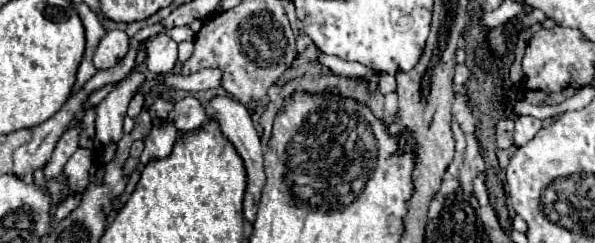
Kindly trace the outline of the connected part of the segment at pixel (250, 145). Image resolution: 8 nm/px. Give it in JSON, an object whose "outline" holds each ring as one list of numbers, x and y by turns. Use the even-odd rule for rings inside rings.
{"outline":[[216,96,214,100,204,102,204,106,206,106,206,108,210,106,210,108,216,110,216,112,208,112,208,116,214,118,214,120,218,120,222,134,234,144,234,148,238,150,238,154,242,156,242,160,244,160,244,164,246,164,248,186,246,186,246,196,244,196,244,218,246,218,248,222,254,222,254,218,256,218,256,208,258,208,258,200,260,200,260,194,262,194,262,186,264,186,264,182,266,182,264,164,262,164,264,160,262,160,260,136,258,136,258,132,256,132,256,128,254,128,254,124,252,124,252,118,250,118,248,110,246,110,240,102,236,102,234,98,230,98,230,96]]}

